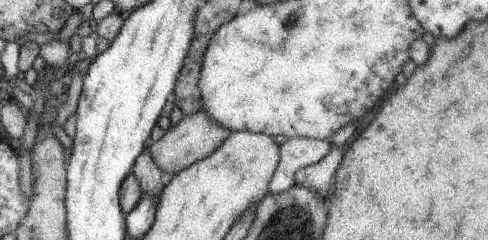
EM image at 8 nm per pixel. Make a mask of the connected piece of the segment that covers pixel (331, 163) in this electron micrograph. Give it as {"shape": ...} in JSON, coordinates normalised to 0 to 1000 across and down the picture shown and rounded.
{"shape":[[[680,600],[676,633],[660,667],[611,704],[605,725],[605,767],[631,783],[656,833],[670,829],[672,792],[676,792],[674,767],[693,708],[703,650],[705,625],[701,625],[701,613]]]}

